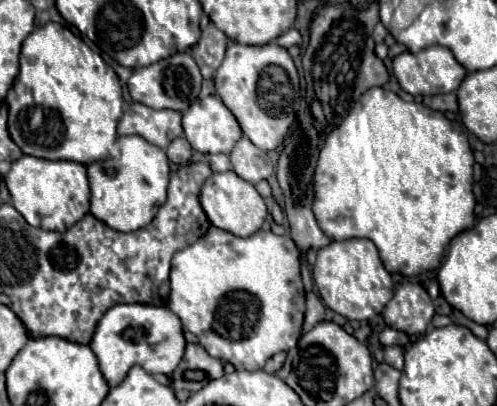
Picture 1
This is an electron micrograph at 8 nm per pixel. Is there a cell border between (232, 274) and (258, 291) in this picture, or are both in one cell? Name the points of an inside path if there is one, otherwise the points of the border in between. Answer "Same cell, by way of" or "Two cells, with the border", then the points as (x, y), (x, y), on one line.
Same cell, by way of (250, 280)

